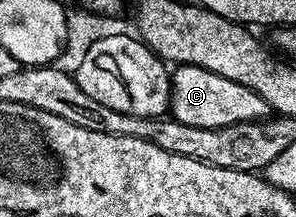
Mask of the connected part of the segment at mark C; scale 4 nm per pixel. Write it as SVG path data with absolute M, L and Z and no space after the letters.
M176 66L171 76L170 114L182 124L194 124L194 128L226 128L230 124L258 122L269 117L270 107L258 92L234 80L226 80L226 76L218 76L218 72L197 66Z

